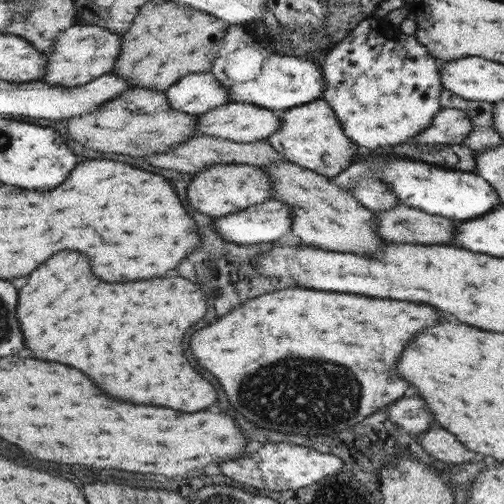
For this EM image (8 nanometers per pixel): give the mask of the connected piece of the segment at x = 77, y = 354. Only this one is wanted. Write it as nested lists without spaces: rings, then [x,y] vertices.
[[[58,252],[56,256],[52,256],[52,260],[48,260],[40,268],[36,268],[36,272],[32,272],[28,276],[28,282],[20,288],[20,308],[16,310],[16,316],[20,316],[20,328],[24,328],[24,344],[34,354],[34,358],[62,362],[62,364],[68,364],[68,366],[74,366],[74,368],[82,370],[94,384],[100,386],[100,390],[106,396],[114,396],[118,400],[132,402],[132,404],[152,404],[152,406],[180,408],[182,412],[198,412],[198,410],[204,410],[204,408],[208,408],[216,402],[216,390],[212,388],[212,384],[208,380],[204,380],[188,364],[188,360],[184,356],[184,348],[182,348],[182,340],[184,340],[186,330],[194,322],[198,322],[204,314],[206,314],[206,298],[204,298],[200,286],[188,282],[186,278],[152,278],[152,280],[140,280],[140,282],[128,282],[128,284],[108,284],[108,282],[100,282],[90,272],[86,256],[82,256],[78,252]]]

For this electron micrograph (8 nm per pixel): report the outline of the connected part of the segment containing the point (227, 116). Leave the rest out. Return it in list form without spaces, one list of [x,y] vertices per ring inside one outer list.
[[[246,102],[222,104],[198,115],[196,119],[198,136],[214,136],[242,143],[264,140],[278,127],[279,112]]]

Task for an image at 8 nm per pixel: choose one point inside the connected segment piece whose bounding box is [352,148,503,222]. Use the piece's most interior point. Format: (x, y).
(459, 195)

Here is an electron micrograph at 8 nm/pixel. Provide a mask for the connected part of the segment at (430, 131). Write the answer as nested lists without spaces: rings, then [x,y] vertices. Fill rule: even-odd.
[[[441,108],[430,126],[412,137],[414,144],[464,144],[472,131],[472,120],[468,114],[456,108]]]

